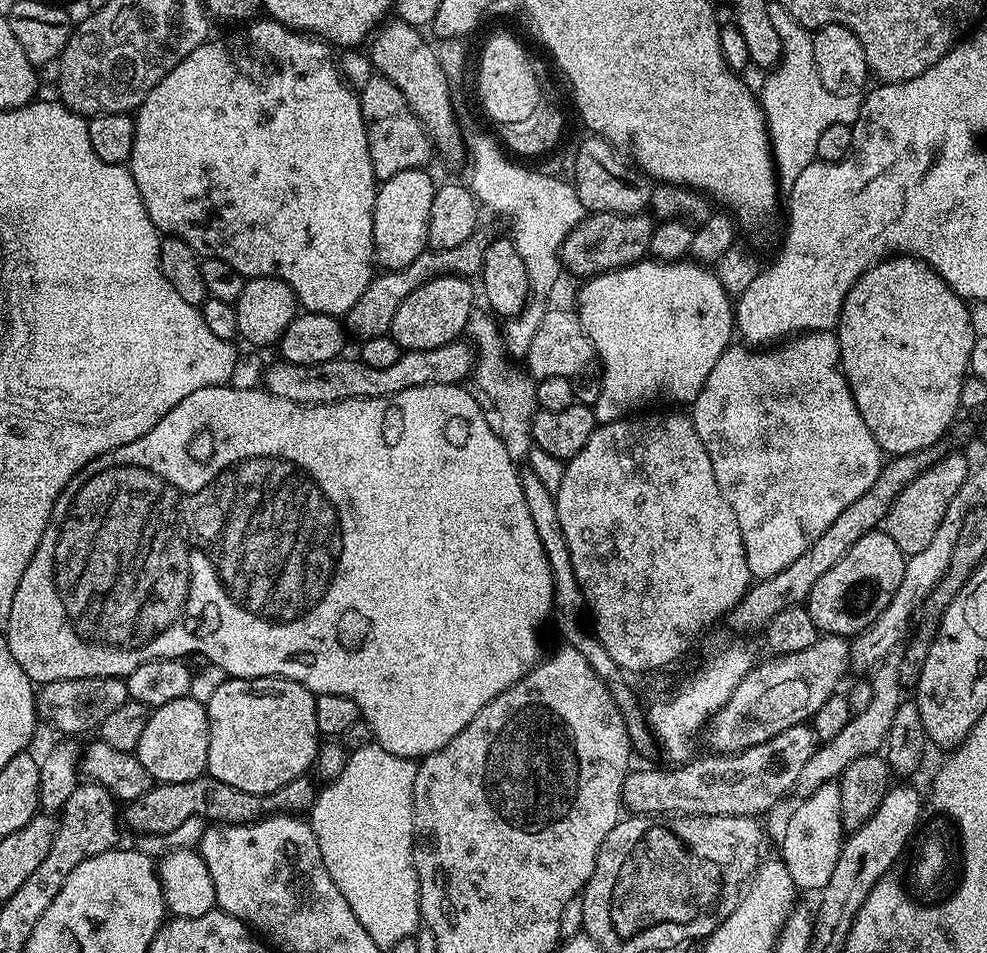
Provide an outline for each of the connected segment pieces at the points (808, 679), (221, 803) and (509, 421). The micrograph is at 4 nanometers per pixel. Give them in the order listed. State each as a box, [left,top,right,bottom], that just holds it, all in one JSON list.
[[710,635,850,754],[122,774,318,837],[466,311,538,462]]

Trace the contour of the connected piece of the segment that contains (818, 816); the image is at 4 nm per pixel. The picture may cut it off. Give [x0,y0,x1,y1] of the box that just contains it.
[780,783,844,891]

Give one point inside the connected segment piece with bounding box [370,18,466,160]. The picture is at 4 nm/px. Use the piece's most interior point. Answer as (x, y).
(401, 54)

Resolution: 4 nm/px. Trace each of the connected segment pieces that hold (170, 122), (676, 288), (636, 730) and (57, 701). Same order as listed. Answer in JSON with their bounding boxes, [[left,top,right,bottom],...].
[[130,18,378,318],[578,258,734,424],[520,470,657,756],[36,676,128,738]]

